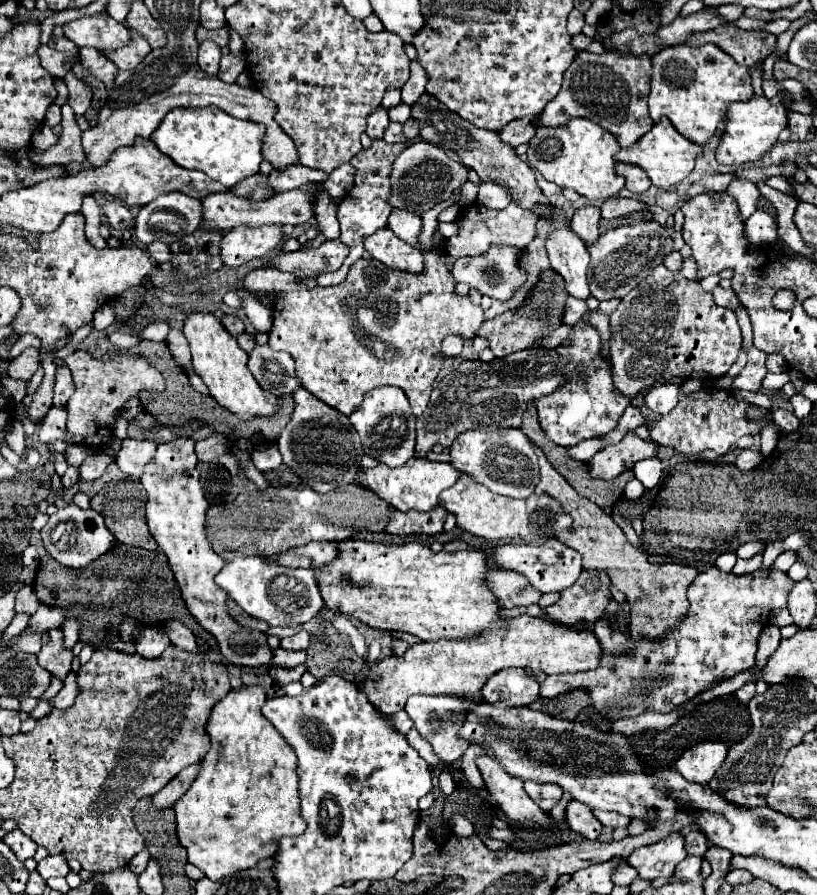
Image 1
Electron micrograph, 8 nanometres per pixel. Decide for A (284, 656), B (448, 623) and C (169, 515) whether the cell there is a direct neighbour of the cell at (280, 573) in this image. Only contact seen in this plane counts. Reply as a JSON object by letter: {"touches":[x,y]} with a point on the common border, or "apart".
{"A":"apart","B":{"touches":[318,588]},"C":{"touches":[219,585]}}

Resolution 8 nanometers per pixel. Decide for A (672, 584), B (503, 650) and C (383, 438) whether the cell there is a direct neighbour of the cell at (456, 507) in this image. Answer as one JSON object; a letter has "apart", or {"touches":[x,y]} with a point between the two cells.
{"A":{"touches":[562,510]},"B":"apart","C":"apart"}

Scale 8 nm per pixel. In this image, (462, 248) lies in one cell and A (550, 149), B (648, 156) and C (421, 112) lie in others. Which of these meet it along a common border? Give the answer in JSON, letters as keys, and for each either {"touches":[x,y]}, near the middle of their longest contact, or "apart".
{"A":"apart","B":"apart","C":{"touches":[520,205]}}

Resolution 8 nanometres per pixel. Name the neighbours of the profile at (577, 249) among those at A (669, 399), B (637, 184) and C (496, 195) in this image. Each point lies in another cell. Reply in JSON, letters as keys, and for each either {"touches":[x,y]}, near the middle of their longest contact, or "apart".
{"A":"apart","B":"apart","C":"apart"}

